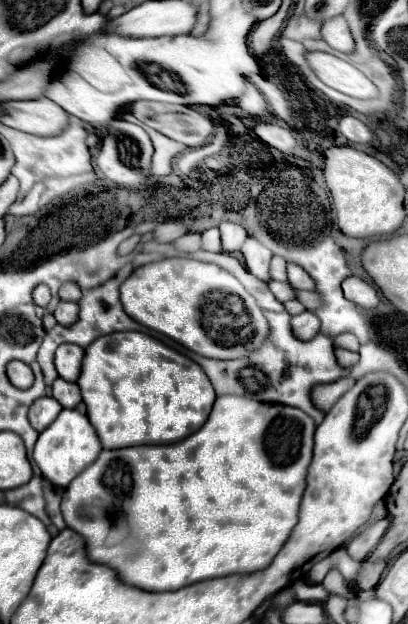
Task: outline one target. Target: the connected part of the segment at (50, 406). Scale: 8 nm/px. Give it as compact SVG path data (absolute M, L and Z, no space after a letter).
M44 396L44 398L38 398L30 406L28 420L30 420L30 424L32 424L32 428L36 432L42 432L44 428L48 428L48 424L52 424L56 420L56 416L60 414L60 410L62 410L62 406L54 398Z

